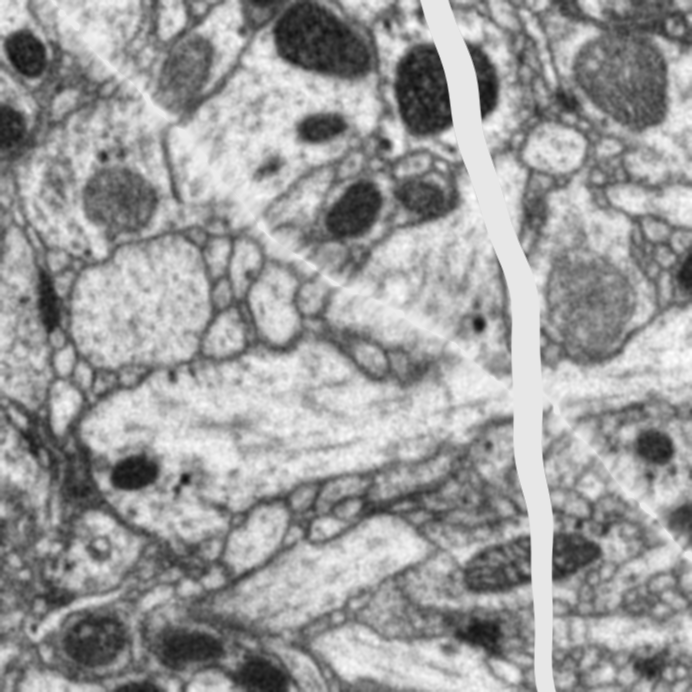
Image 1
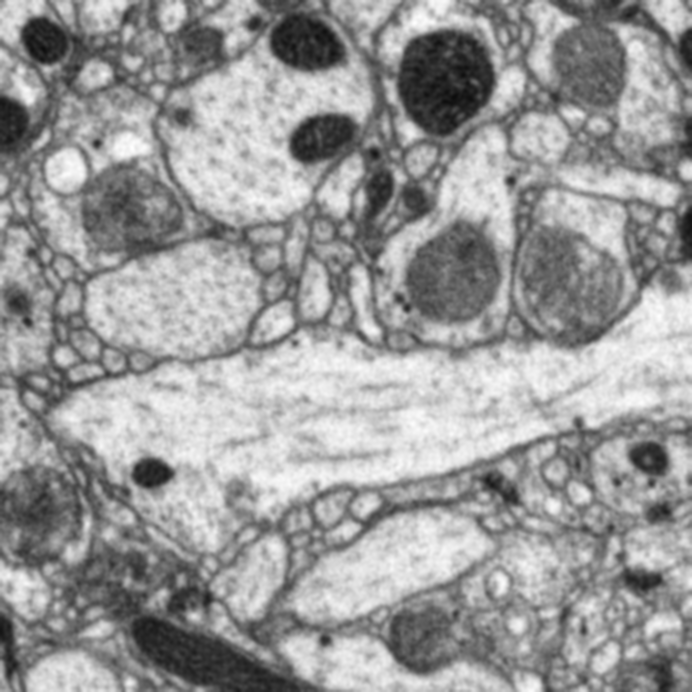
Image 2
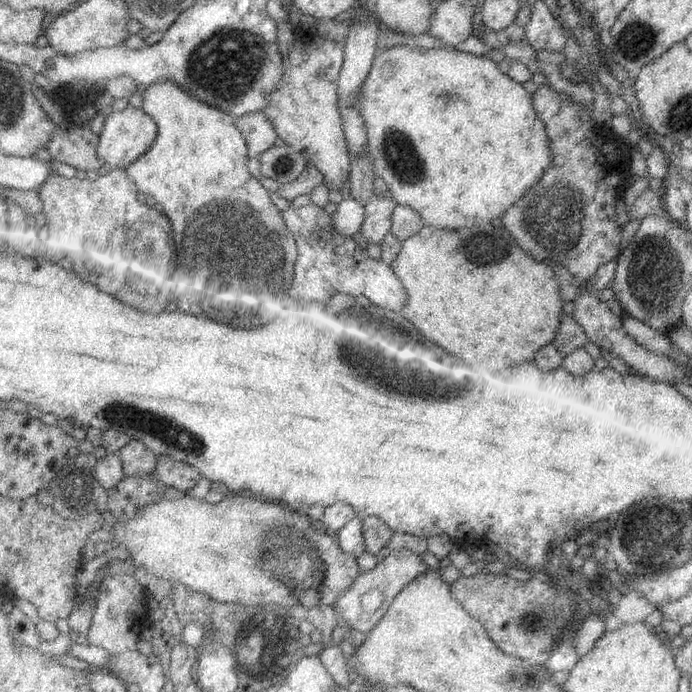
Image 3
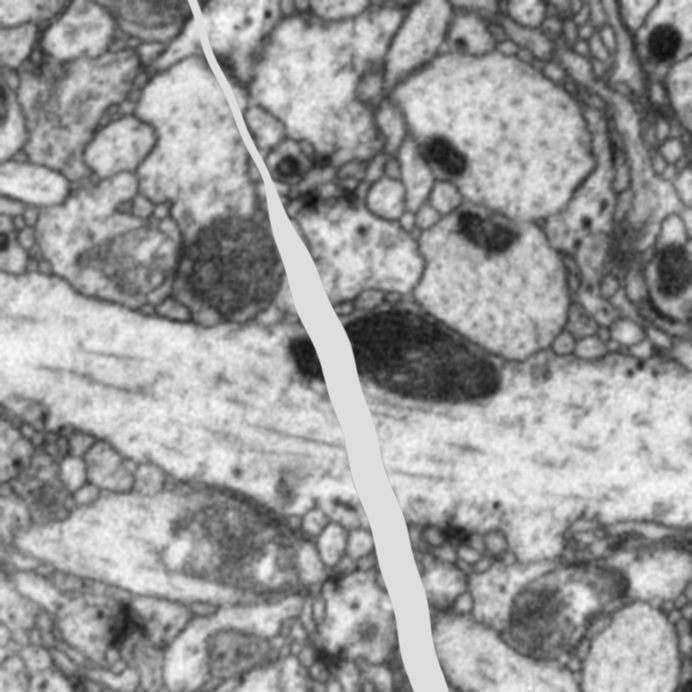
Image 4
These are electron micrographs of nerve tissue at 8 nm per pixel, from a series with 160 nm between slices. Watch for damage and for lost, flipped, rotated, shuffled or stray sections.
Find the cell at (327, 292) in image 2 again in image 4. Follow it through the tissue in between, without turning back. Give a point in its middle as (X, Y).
(415, 176)

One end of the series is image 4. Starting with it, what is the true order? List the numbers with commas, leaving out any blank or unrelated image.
4, 3, 2, 1

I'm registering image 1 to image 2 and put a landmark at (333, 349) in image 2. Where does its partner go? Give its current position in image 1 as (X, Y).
(307, 345)

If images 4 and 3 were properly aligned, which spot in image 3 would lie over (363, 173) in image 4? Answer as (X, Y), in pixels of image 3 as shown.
(336, 178)

